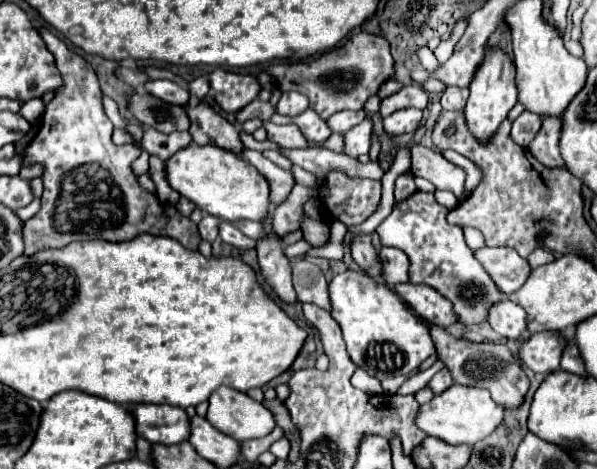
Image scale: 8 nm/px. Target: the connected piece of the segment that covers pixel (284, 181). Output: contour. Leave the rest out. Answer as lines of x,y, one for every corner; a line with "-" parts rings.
256,150
244,152
242,158
246,158
266,178
266,182
270,186
271,208
275,208
281,203
286,202
286,198
290,196
290,192
292,192
292,188
296,184
292,172
278,168
268,158
264,158
262,152
256,152

